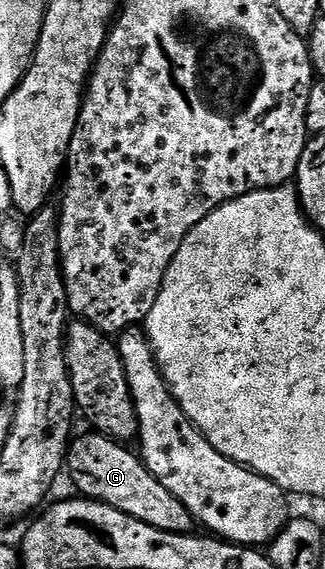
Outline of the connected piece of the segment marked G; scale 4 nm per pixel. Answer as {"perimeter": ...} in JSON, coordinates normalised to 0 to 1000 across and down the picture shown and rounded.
{"perimeter":[[[308,763],[249,766],[222,775],[203,796],[203,824],[246,870],[317,880],[477,930],[517,937],[578,937],[600,916],[572,891],[446,822],[418,796],[397,796],[382,779]]]}

